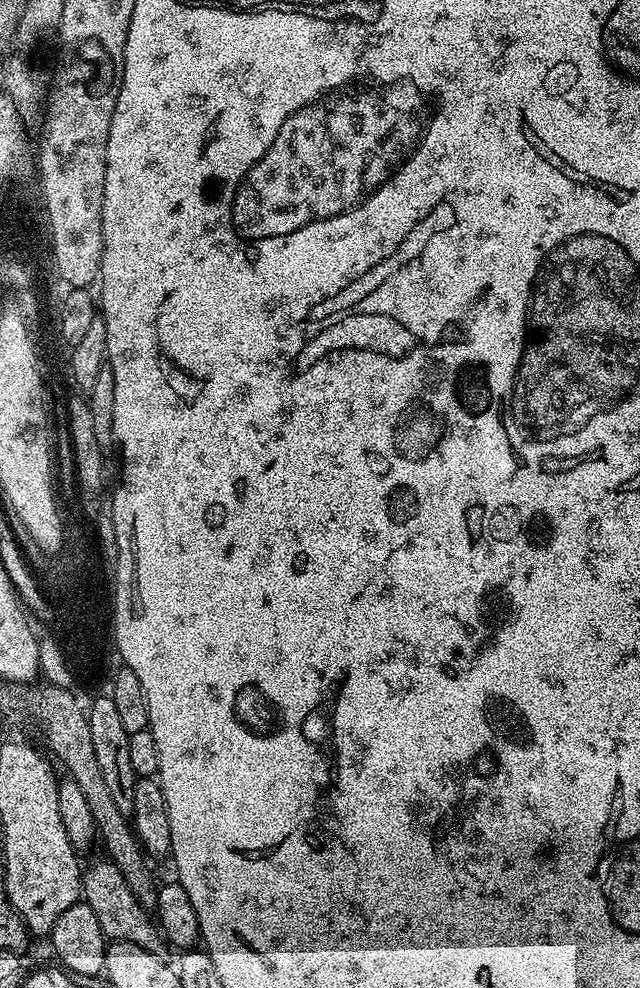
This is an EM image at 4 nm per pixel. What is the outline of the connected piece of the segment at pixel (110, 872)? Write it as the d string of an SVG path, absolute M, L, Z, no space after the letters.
M101 858L97 864L89 868L87 865L82 876L82 900L90 906L90 910L94 910L94 918L98 918L98 926L102 926L102 934L109 941L125 940L157 954L165 951L166 941L157 921L150 915L149 909L140 905L130 886L126 886L126 878L122 878L118 866L114 866L111 860Z

